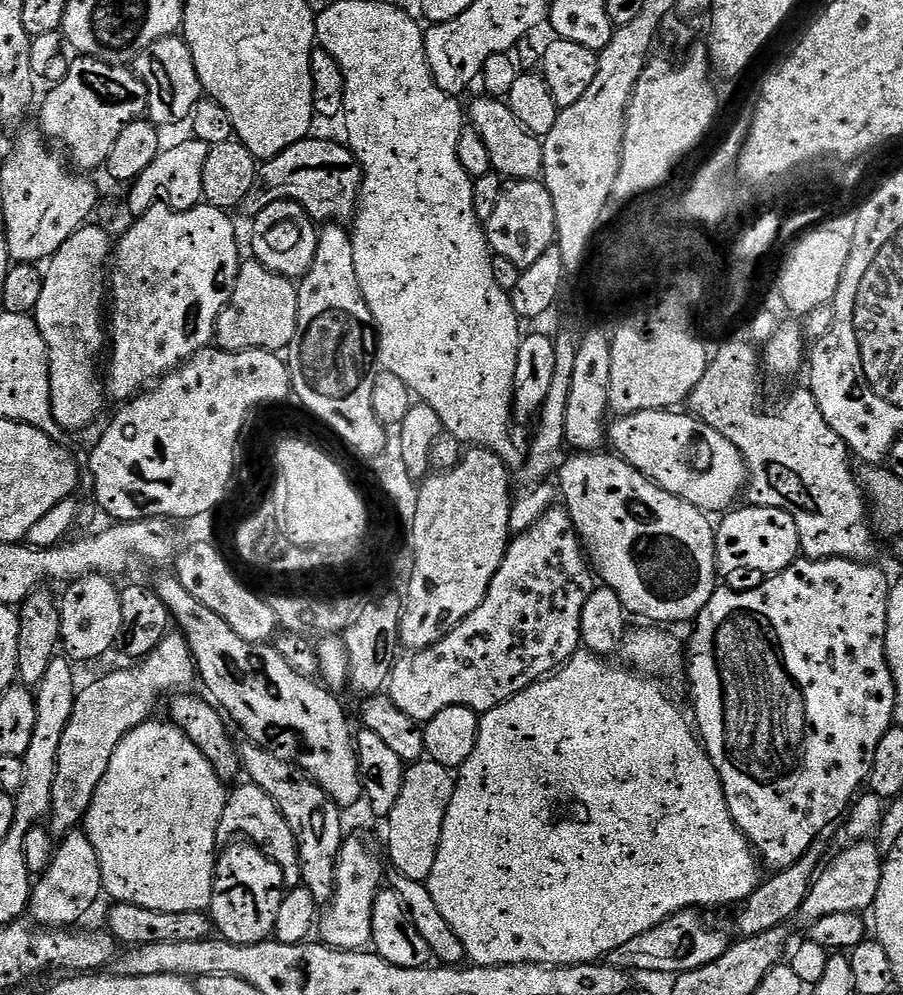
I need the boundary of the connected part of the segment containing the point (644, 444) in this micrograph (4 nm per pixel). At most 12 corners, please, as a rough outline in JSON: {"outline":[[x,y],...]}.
{"outline":[[680,410],[617,415],[611,451],[705,514],[741,499],[748,468]]}

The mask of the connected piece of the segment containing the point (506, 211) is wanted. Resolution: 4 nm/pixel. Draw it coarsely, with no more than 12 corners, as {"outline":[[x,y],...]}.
{"outline":[[539,179],[505,183],[488,247],[526,269],[556,242]]}

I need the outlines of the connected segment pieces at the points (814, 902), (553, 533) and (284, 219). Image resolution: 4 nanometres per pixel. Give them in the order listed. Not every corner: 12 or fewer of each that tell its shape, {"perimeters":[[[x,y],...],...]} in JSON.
{"perimeters":[[[871,839],[847,845],[812,881],[798,913],[867,913],[884,860]],[[570,514],[511,537],[482,606],[401,655],[417,722],[494,710],[581,651]],[[279,200],[251,221],[251,255],[299,281],[318,228]]]}

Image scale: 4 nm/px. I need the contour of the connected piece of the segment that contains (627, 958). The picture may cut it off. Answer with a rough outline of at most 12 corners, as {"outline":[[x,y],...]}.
{"outline":[[675,912],[618,946],[606,963],[629,974],[710,966],[730,937],[708,914]]}

